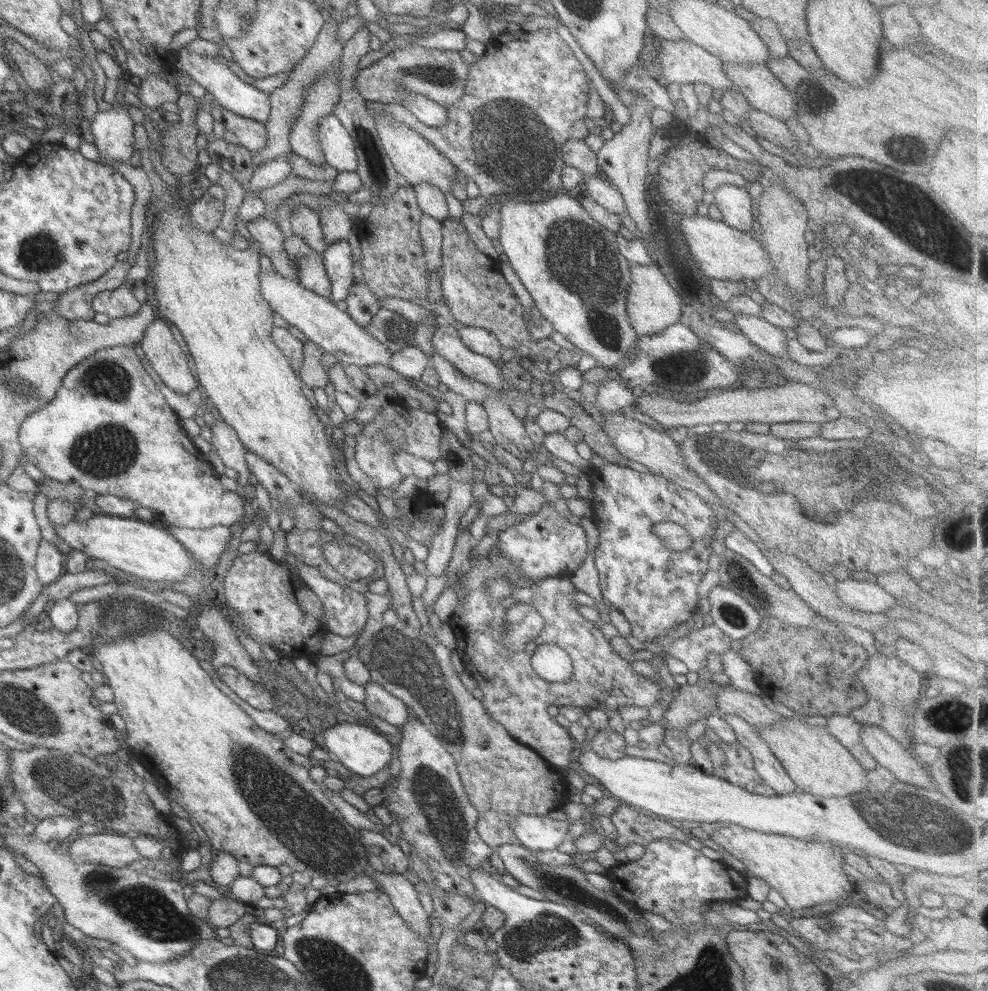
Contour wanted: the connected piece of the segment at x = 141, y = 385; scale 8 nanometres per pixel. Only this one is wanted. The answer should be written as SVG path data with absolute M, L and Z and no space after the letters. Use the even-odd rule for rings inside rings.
M131 345L105 347L78 362L62 378L53 400L25 415L17 438L24 458L43 476L72 482L96 495L108 495L157 512L171 527L231 527L243 516L243 499L225 490L205 456L184 434L180 418L165 403Z

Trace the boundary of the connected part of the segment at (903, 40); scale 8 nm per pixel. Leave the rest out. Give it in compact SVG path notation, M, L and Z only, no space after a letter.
M889 6L879 10L883 20L883 38L893 44L895 48L901 48L905 44L913 44L913 38L917 36L917 22L909 16L907 6Z

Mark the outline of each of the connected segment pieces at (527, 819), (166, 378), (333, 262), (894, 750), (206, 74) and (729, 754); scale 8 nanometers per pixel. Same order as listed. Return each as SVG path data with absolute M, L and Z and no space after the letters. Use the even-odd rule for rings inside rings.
M520 814L512 818L510 829L518 843L529 850L556 849L565 838L568 838L568 820L559 821L543 816Z
M155 318L145 326L138 342L155 370L153 375L158 376L169 390L186 395L197 388L189 354L167 322Z
M346 239L328 244L321 254L322 263L330 282L328 302L343 301L354 285L351 266L353 260Z
M860 724L860 745L878 766L889 770L897 781L919 788L929 788L932 780L922 764L905 751L895 739L877 725Z
M181 48L176 52L175 57L175 70L177 69L189 76L192 82L196 82L201 88L205 89L207 98L210 99L213 106L261 124L264 124L267 120L270 110L268 96L257 88L245 84L243 80L239 80L225 64L221 64L221 62L210 57L191 54L185 48Z
M733 741L729 744L721 743L717 745L725 755L723 766L723 778L732 785L737 785L751 794L760 796L776 796L772 788L769 788L752 765L750 754L739 743Z

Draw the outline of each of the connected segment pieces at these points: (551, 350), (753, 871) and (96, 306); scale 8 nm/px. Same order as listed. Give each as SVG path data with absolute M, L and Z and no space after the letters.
M448 217L440 222L440 227L442 234L440 293L449 316L457 322L457 326L474 326L489 331L497 339L502 350L511 348L519 358L540 356L547 361L558 358L563 366L571 364L576 366L579 353L562 349L549 338L539 340L531 338L522 317L524 308L503 279L499 263L475 247L465 232L461 220Z
M698 822L697 828L701 828L705 835L709 835L709 840L713 840L717 846L721 846L727 854L731 854L733 858L739 860L745 866L748 877L757 878L768 887L771 886L775 890L775 895L781 896L791 910L801 910L801 908L814 904L823 904L823 902L827 904L827 902L835 902L835 900L843 902L855 891L851 878L845 875L841 869L843 851L834 844L757 832L733 823Z
M119 286L116 289L98 292L91 300L94 313L106 315L110 319L135 315L139 302L131 294L131 288Z

